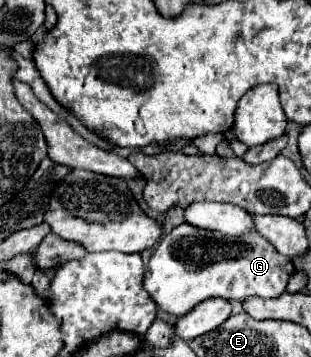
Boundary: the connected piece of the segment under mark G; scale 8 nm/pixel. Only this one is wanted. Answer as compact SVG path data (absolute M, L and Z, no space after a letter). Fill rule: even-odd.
M188 223L174 227L154 249L142 285L150 299L168 315L184 317L204 299L224 297L278 297L284 293L288 279L294 275L290 257L280 255L274 245L258 231L244 237L226 237Z

